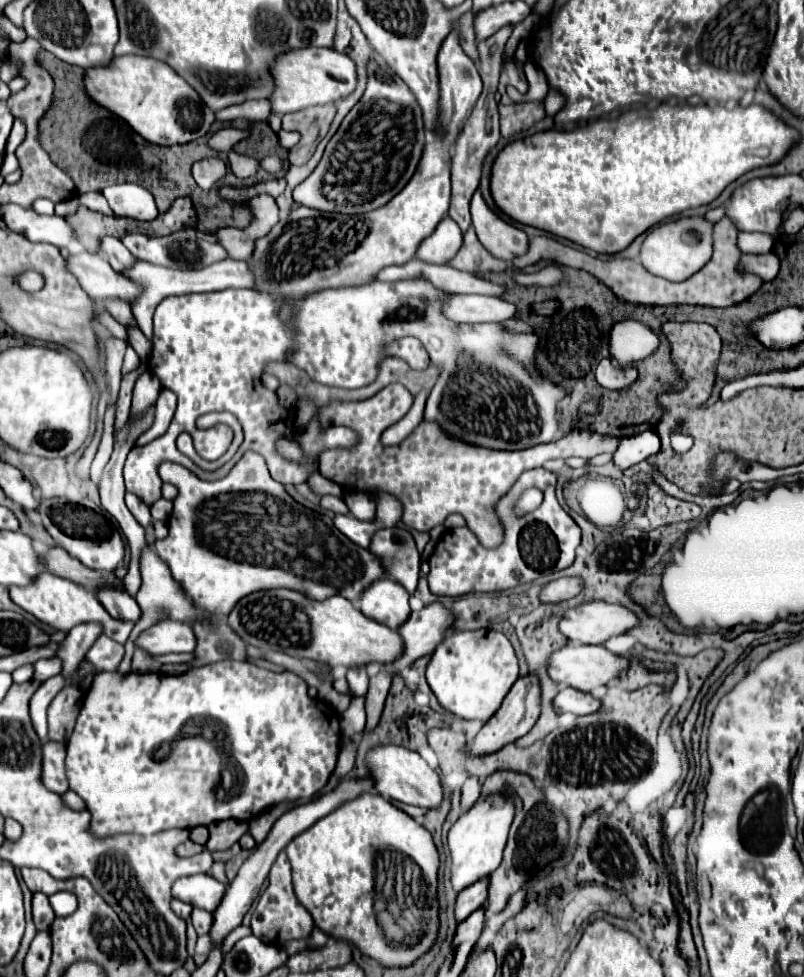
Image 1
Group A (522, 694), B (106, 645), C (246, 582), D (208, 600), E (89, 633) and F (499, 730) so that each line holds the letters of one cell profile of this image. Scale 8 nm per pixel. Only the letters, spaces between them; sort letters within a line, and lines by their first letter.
A F
B
C D
E

